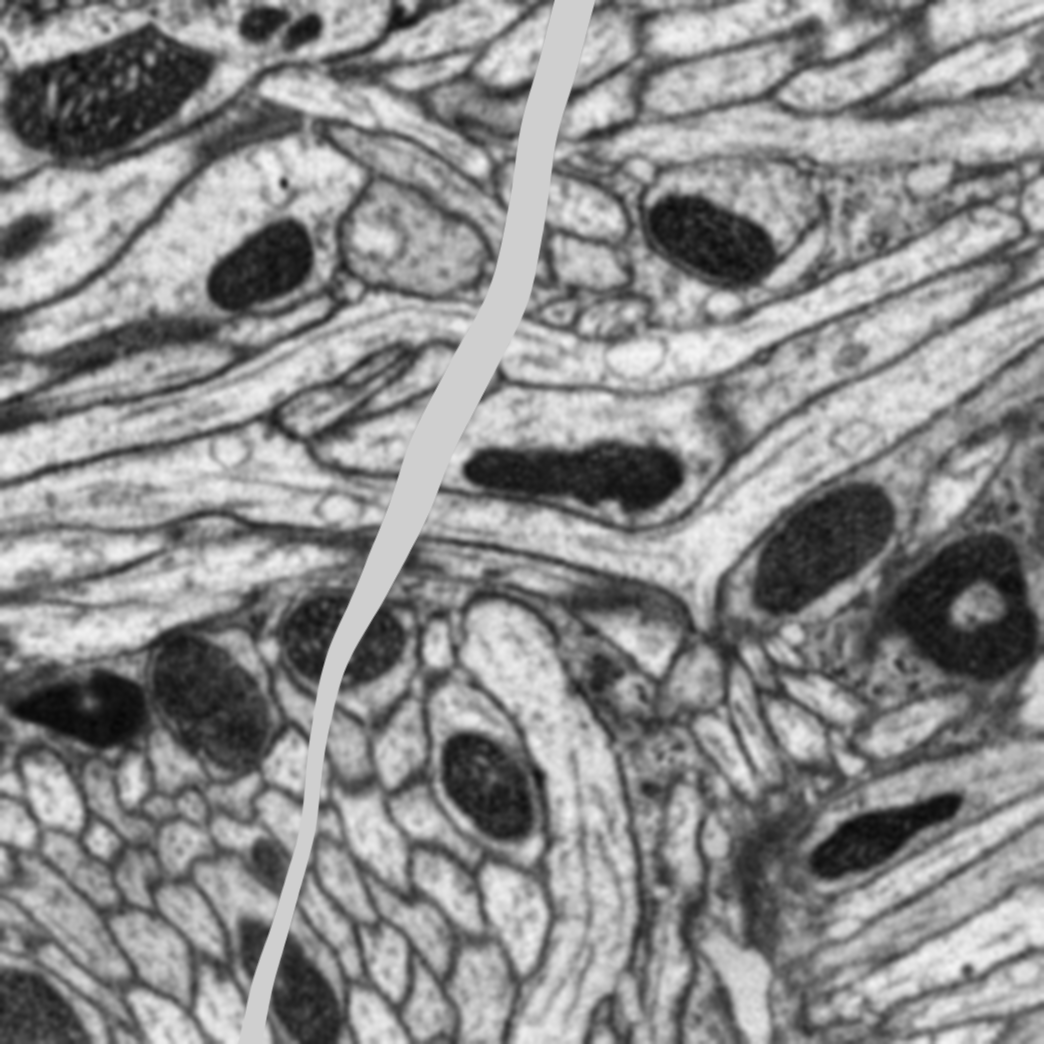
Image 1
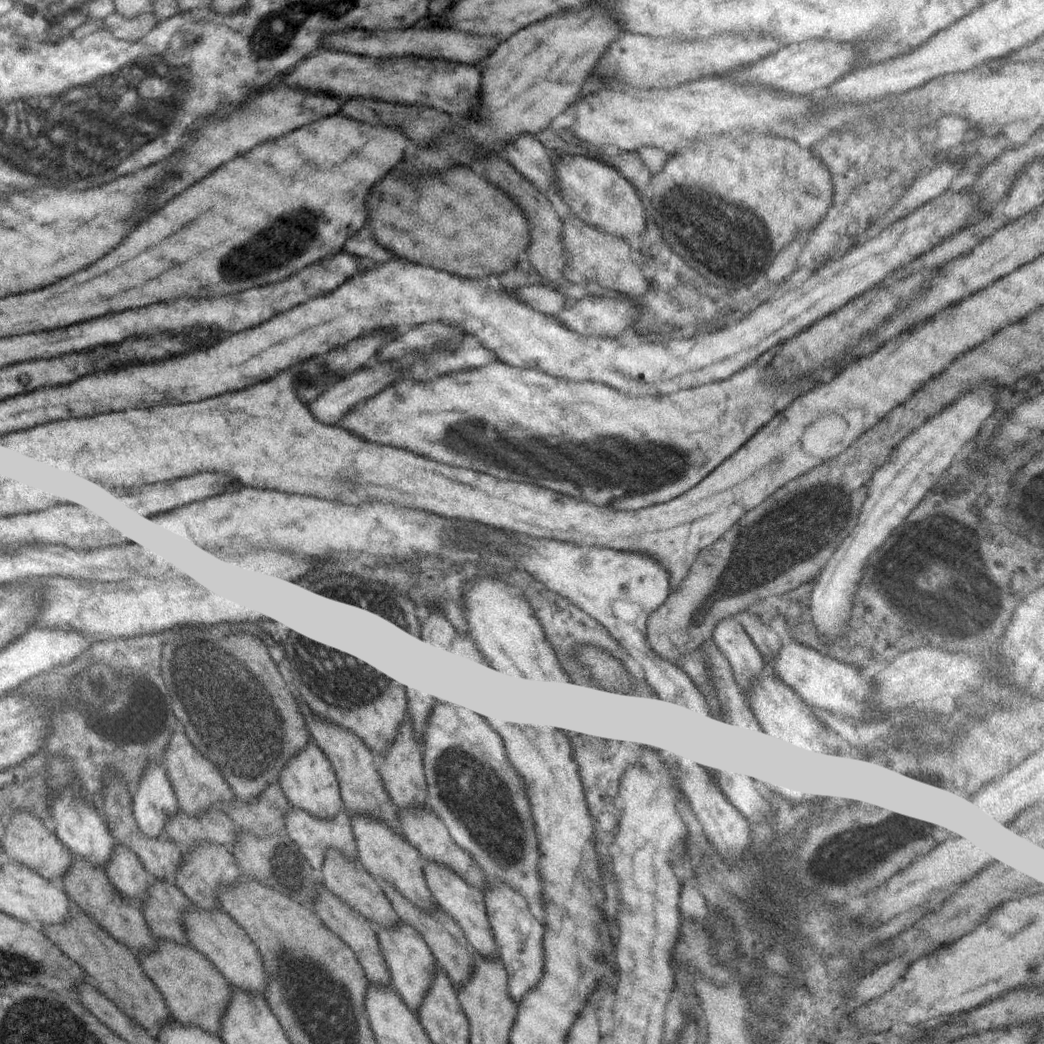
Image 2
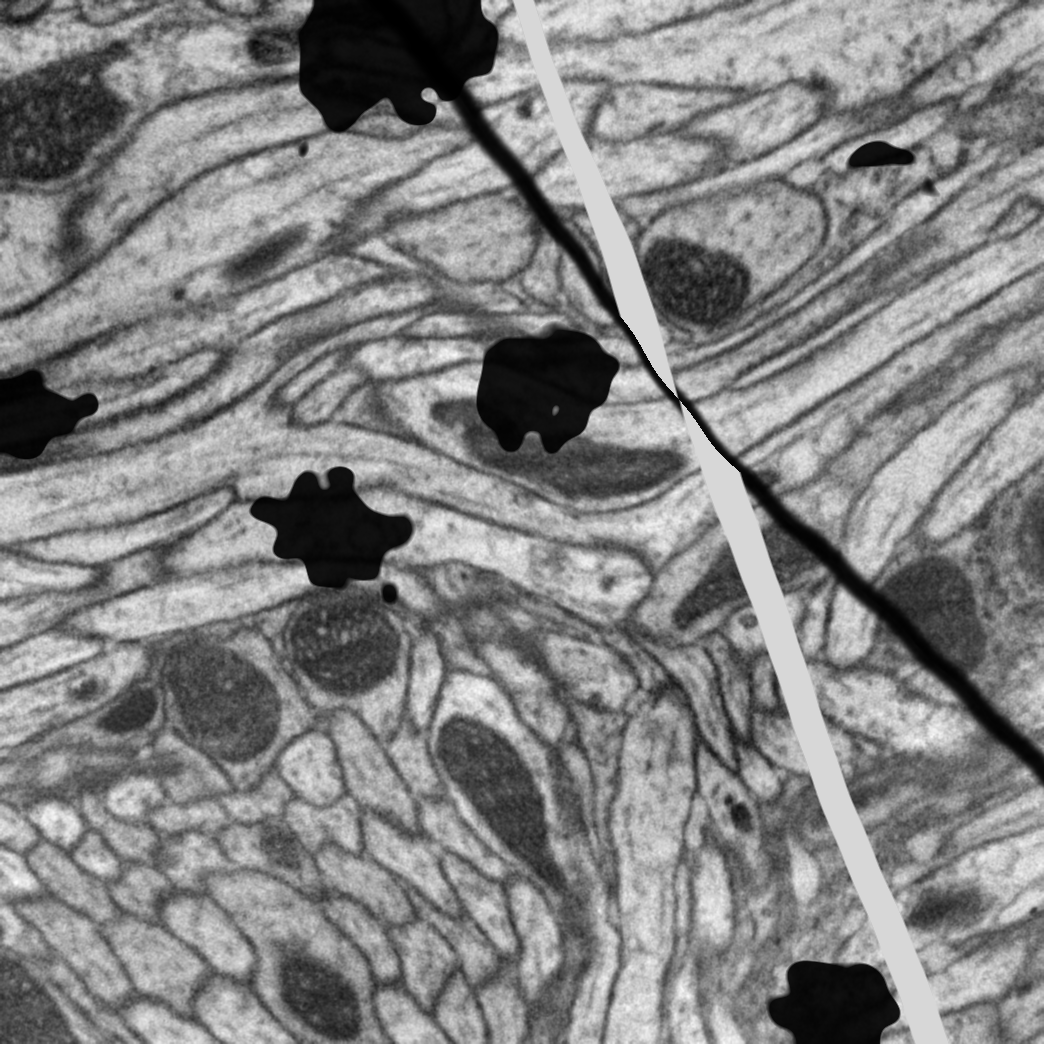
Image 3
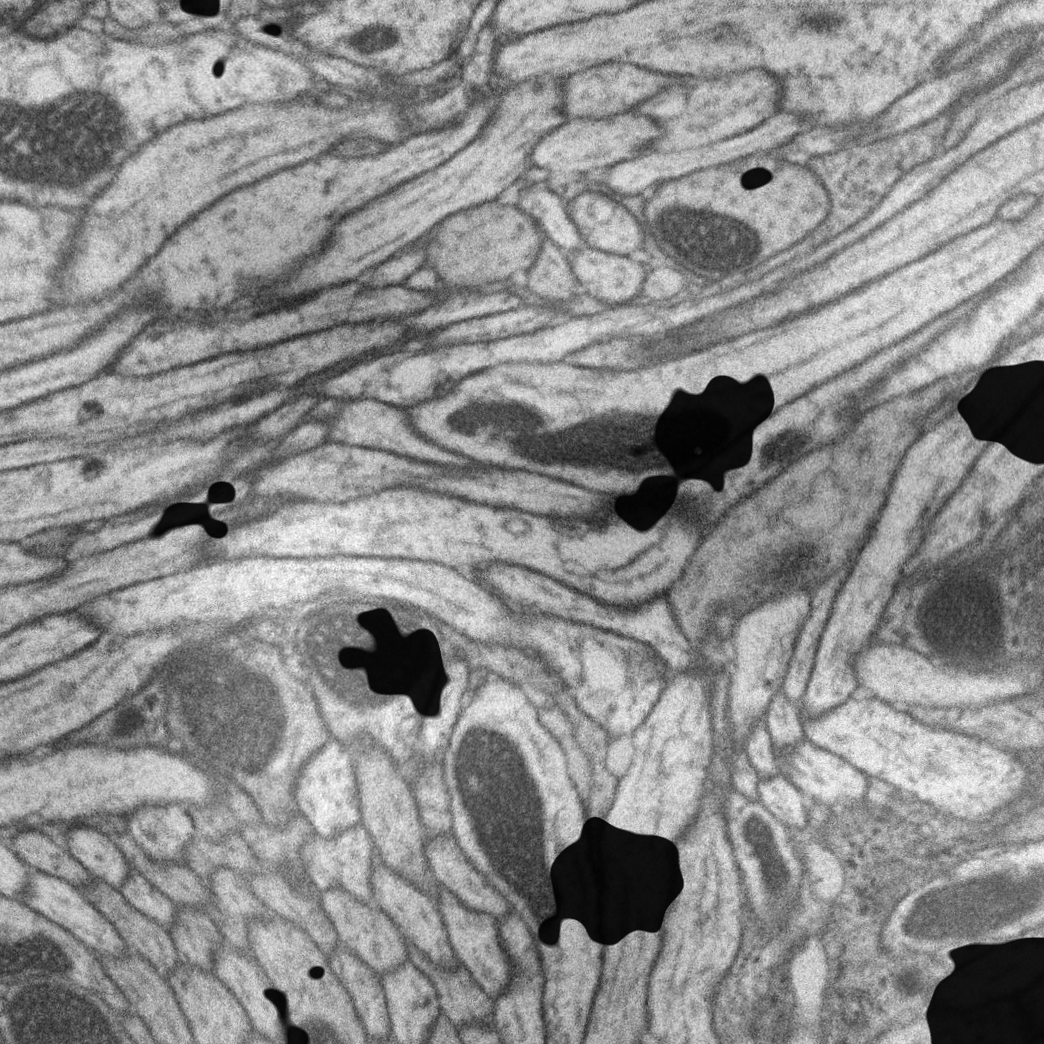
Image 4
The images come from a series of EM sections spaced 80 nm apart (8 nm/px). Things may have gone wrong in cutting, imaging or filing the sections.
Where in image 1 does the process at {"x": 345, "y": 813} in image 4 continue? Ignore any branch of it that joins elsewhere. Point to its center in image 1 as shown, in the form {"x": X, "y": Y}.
{"x": 291, "y": 762}

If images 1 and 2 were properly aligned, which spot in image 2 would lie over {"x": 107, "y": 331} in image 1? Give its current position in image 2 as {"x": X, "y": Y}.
{"x": 112, "y": 311}

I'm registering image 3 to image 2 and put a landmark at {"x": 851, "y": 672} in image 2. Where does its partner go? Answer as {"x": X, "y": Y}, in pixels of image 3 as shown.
{"x": 866, "y": 681}

